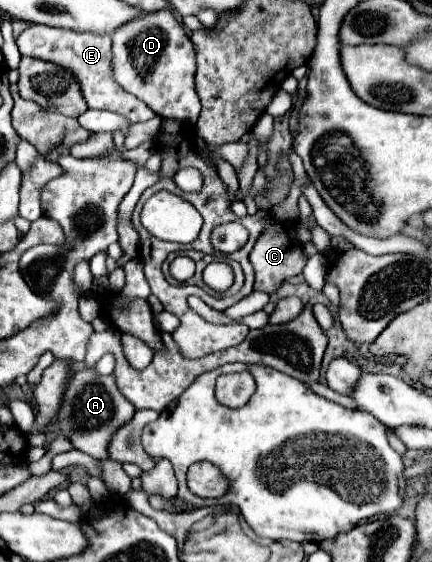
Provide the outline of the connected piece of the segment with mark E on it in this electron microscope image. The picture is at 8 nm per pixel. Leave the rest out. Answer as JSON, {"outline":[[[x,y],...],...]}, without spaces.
{"outline":[[[30,25],[18,39],[18,49],[22,55],[38,57],[46,61],[54,61],[56,65],[68,67],[76,73],[78,83],[82,85],[84,99],[90,109],[106,109],[114,111],[118,115],[128,117],[132,123],[148,121],[156,117],[152,109],[148,109],[146,103],[130,97],[114,79],[112,73],[112,39],[110,35],[98,35],[98,33],[82,33],[74,29],[62,29],[62,27],[46,27],[46,25]]]}

